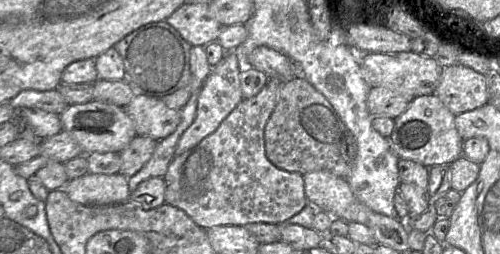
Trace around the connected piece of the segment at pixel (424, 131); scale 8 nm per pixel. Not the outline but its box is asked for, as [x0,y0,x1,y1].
[388,95,463,167]

